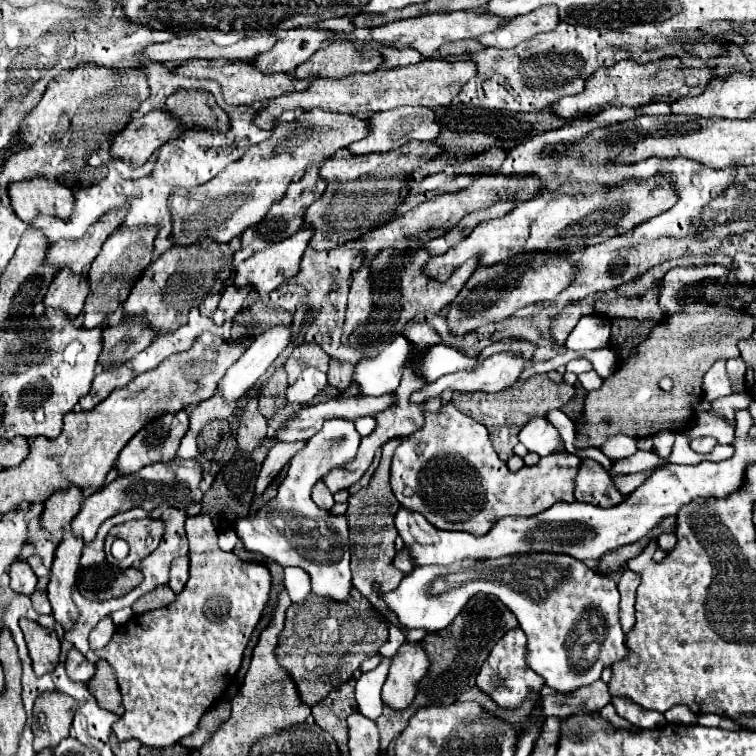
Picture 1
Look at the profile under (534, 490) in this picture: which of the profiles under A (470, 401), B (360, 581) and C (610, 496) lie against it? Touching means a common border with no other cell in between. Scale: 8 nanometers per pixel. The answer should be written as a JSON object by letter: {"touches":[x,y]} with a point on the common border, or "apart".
{"A":{"touches":[483,426]},"B":{"touches":[389,475]},"C":{"touches":[574,480]}}

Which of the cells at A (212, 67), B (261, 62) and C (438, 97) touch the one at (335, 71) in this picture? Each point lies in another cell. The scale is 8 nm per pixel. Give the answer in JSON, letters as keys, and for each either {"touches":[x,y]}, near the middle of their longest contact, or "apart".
{"A":{"touches":[300,79]},"B":{"touches":[307,59]},"C":{"touches":[346,76]}}

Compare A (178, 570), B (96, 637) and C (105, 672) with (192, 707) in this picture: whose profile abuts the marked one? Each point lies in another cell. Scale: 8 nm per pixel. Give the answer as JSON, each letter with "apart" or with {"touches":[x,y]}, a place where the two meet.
{"A":{"touches":[189,575]},"B":{"touches":[108,642]},"C":{"touches":[116,683]}}

